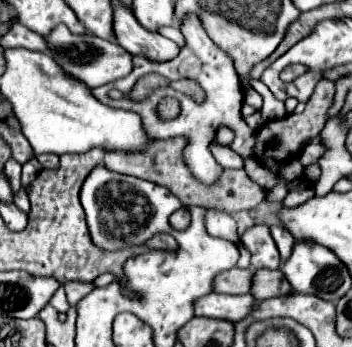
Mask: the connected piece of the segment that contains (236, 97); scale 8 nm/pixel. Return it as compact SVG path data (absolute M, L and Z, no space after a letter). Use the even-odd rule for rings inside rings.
M186 17L186 21L180 23L180 31L184 35L184 41L186 45L180 47L180 53L178 57L170 59L170 61L162 61L162 63L156 63L156 61L146 61L146 57L134 57L134 69L128 77L124 79L118 79L114 83L108 83L108 85L102 85L102 87L96 87L92 91L94 97L98 97L98 101L110 105L110 107L116 107L116 109L126 109L126 111L134 111L142 117L144 121L144 129L146 133L152 137L152 139L168 139L168 137L176 137L176 135L184 135L188 139L188 147L184 149L184 159L190 167L190 171L204 183L214 183L218 179L218 175L222 173L222 167L218 167L218 163L214 161L214 157L210 155L208 151L208 143L212 141L212 137L216 135L216 129L220 125L228 125L230 129L234 129L236 137L234 137L234 143L232 143L232 149L236 153L240 153L242 157L250 157L252 155L252 147L254 147L254 139L256 139L256 131L250 129L242 115L240 115L240 107L242 107L242 99L244 99L244 91L242 91L242 83L240 83L240 77L234 69L234 63L232 63L232 57L228 55L220 55L220 49L212 43L212 39L204 33L202 29L202 23L198 21L198 17ZM146 73L160 73L168 79L194 79L202 91L204 91L204 101L198 103L194 101L190 95L184 95L180 91L174 91L170 87L166 89L160 89L156 91L154 95L150 95L148 99L144 99L142 103L134 103L134 101L116 101L116 99L110 99L108 97L108 91L110 89L120 89L122 93L130 93L130 89L134 87L134 83L138 81L138 77L146 75ZM164 97L174 97L180 101L180 113L178 117L174 119L162 119L160 113L158 113L158 103L164 99Z

